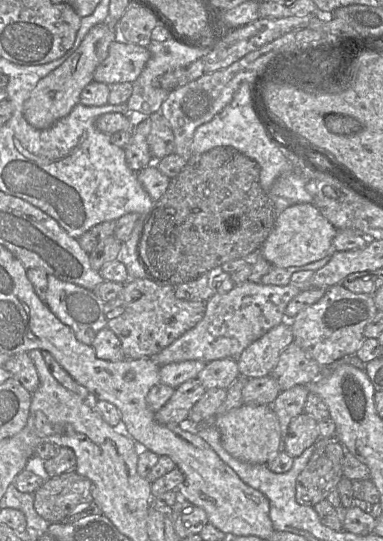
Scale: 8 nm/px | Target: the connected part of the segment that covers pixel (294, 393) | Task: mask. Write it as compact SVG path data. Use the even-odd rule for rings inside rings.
M297 385L285 391L281 391L281 393L277 396L277 398L272 403L273 411L275 412L282 436L282 444L283 439L287 435L288 427L293 418L304 412L304 406L308 397L310 390L307 385Z

